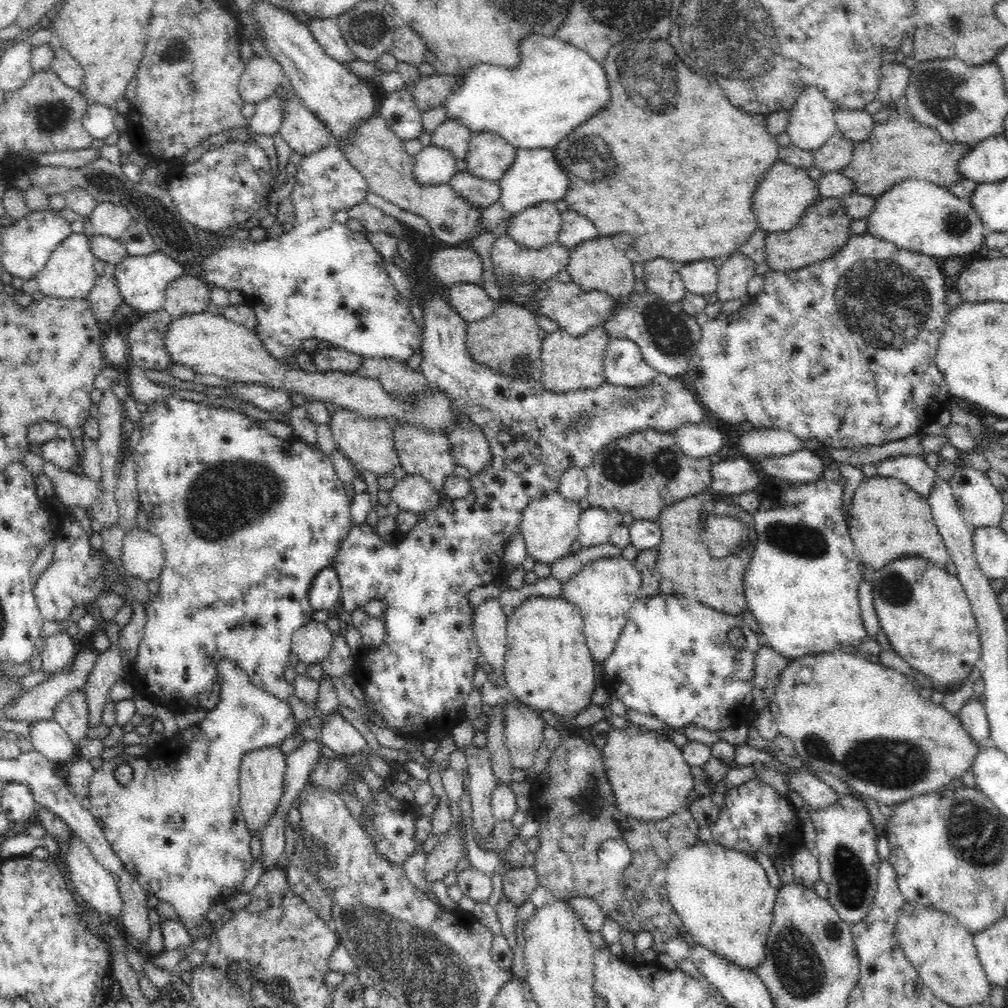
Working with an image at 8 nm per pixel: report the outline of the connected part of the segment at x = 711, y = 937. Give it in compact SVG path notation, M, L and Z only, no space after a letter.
M699 840L696 844L689 844L688 847L684 847L673 853L667 866L666 886L670 903L672 903L674 910L682 919L687 933L694 938L698 945L704 946L704 948L712 954L725 958L725 960L730 960L734 965L740 966L744 970L750 970L752 972L753 970L756 970L756 966L762 964L763 958L766 957L768 931L773 921L773 908L777 897L777 890L772 884L770 884L770 880L768 879L764 868L758 863L758 861L756 861L756 859L754 859L754 857L752 857L752 855L718 845L713 840L707 843Z

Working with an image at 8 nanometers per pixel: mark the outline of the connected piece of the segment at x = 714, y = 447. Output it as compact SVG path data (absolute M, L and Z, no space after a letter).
M686 422L673 431L678 446L690 458L707 458L716 455L726 444L724 434L703 422Z

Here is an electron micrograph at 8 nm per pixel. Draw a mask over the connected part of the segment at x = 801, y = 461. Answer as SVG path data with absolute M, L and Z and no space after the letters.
M806 448L787 456L766 456L757 458L757 468L769 475L791 483L810 484L824 474L824 460Z

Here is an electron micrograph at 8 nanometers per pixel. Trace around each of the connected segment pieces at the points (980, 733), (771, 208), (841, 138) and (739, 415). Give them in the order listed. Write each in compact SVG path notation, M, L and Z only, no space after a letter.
M974 696L968 698L966 704L957 713L957 717L978 746L984 747L990 744L986 709L980 698L974 698Z
M780 160L774 162L762 175L751 198L751 207L757 225L762 230L771 233L793 229L800 222L800 217L807 212L808 206L821 198L818 191L817 181L808 177L803 168L786 164Z
M837 130L820 148L811 151L812 166L824 173L839 171L852 160L855 144Z
M871 234L852 236L844 243L842 250L822 262L787 271L770 270L762 275L762 291L751 297L737 313L723 311L701 326L701 337L698 341L692 360L683 379L694 391L698 400L712 412L716 418L738 424L750 422L756 429L782 428L792 432L798 438L820 440L824 447L860 448L861 446L880 446L886 442L900 440L918 434L930 424L937 422L939 414L947 408L951 399L943 376L937 367L938 343L949 313L947 300L946 275L942 272L940 261L934 257L910 250L898 248L891 242L880 240Z

